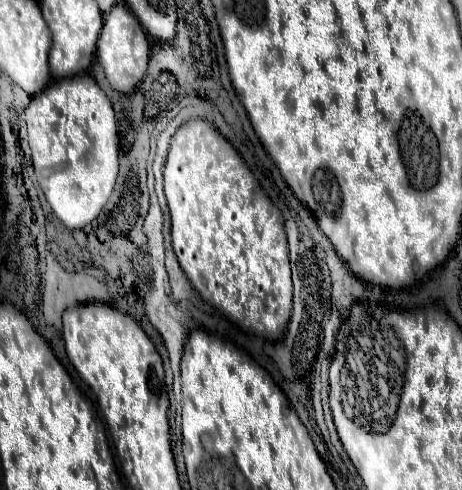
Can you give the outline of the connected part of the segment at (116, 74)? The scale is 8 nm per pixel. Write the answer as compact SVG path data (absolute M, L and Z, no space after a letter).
M115 5L105 15L105 25L97 41L97 59L103 65L107 81L115 91L129 93L145 77L147 63L149 63L149 41L141 23L137 21L137 17L131 13L127 5Z

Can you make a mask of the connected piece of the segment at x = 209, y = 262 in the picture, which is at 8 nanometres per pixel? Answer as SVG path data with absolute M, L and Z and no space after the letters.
M189 119L173 135L163 177L171 211L173 249L197 293L239 327L249 327L257 335L279 339L289 323L293 303L287 235L281 213L269 201L251 169L213 123L207 119Z

